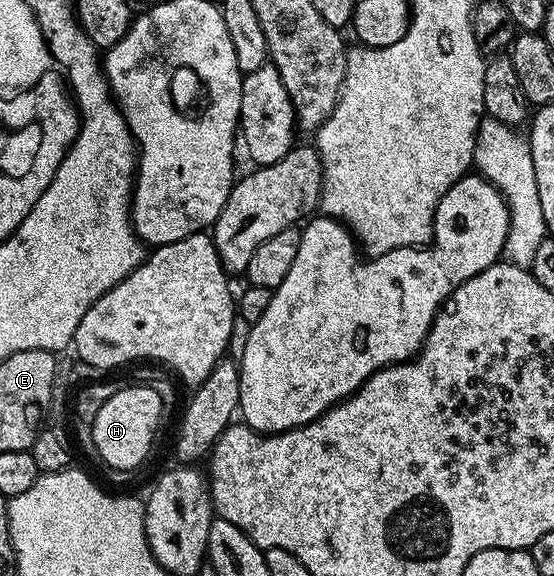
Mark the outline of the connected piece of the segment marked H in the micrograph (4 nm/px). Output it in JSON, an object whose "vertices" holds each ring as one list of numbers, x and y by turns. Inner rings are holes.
{"vertices":[[128,385,125,389,117,388,102,403,102,408,98,415,90,422,92,429,92,445,96,448,96,453,112,469,136,469,148,457,148,452,152,449,152,444,156,441,156,432,160,429,160,416,164,413,164,397,156,389,151,389,148,385]]}

